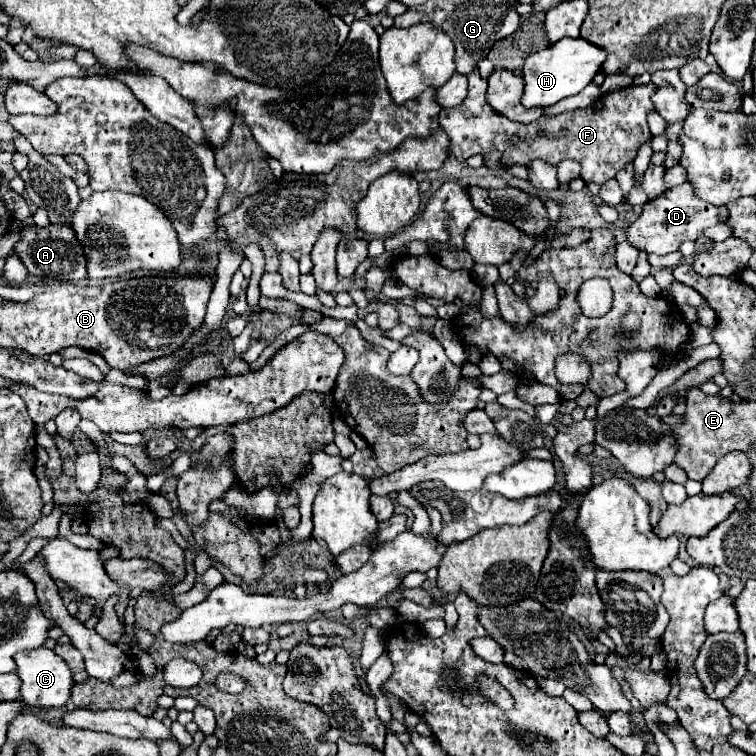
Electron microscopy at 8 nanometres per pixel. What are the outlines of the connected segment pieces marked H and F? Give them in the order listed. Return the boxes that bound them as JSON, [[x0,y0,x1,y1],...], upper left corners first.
[[522,38,606,108],[440,68,652,196]]

